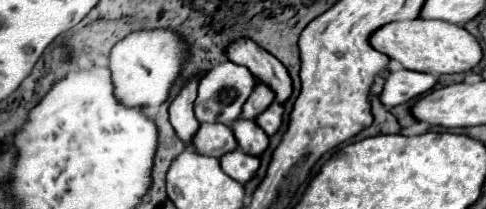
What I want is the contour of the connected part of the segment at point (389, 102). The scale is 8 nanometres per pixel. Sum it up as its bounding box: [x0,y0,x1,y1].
[382,70,436,106]

